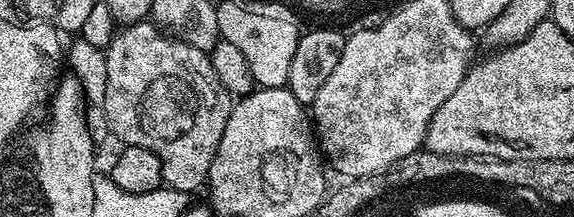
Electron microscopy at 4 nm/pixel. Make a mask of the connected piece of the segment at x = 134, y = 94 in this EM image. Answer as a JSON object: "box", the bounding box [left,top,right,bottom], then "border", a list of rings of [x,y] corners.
{"box":[105,18,234,194],"border":[[[147,18],[138,21],[136,24],[121,27],[108,44],[105,60],[105,114],[109,133],[111,133],[113,137],[117,136],[117,138],[121,140],[119,142],[121,145],[142,146],[146,150],[154,150],[154,154],[158,154],[158,158],[162,162],[162,174],[164,175],[164,184],[167,185],[167,187],[173,188],[176,192],[187,192],[189,194],[195,194],[199,188],[203,189],[208,183],[210,166],[218,154],[218,142],[222,142],[222,130],[226,130],[226,122],[230,118],[234,103],[234,97],[225,90],[222,86],[222,82],[218,82],[218,74],[214,74],[211,55],[209,55],[207,51],[196,49],[194,46],[186,44],[180,39],[165,34],[151,19]]]}

